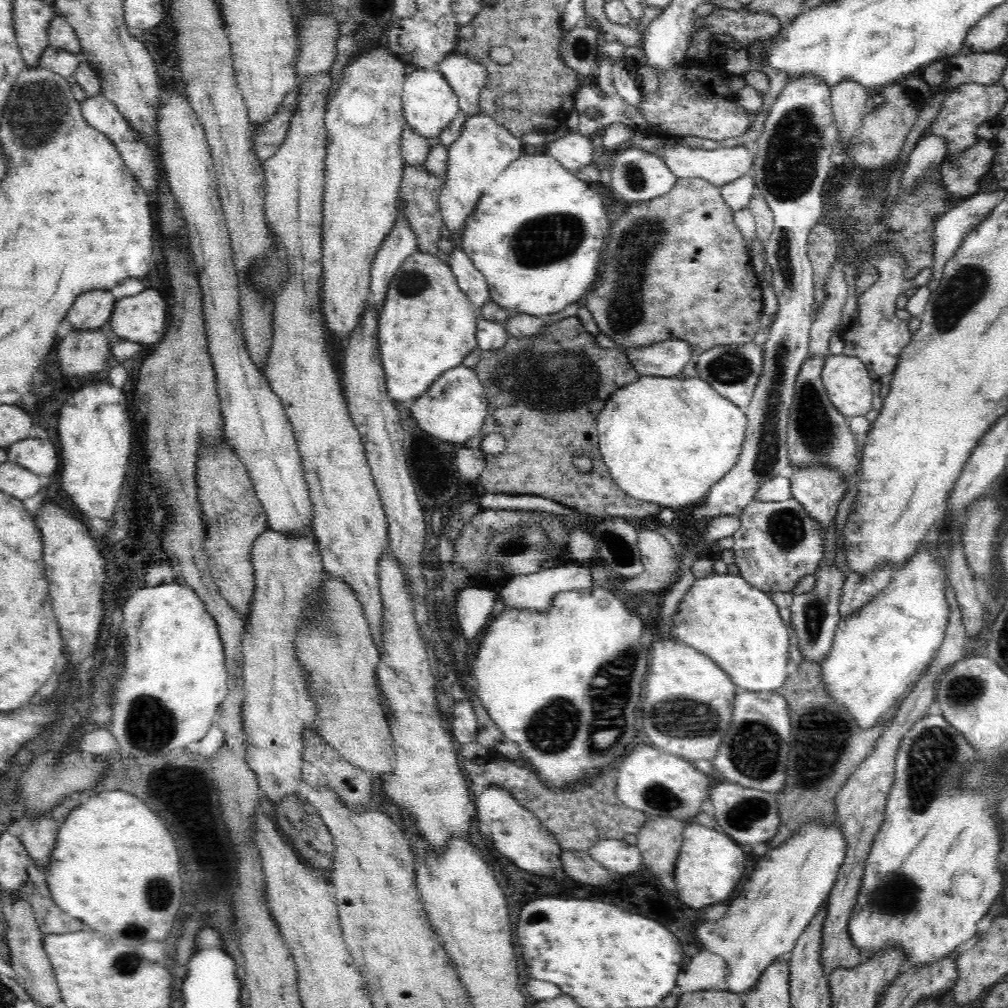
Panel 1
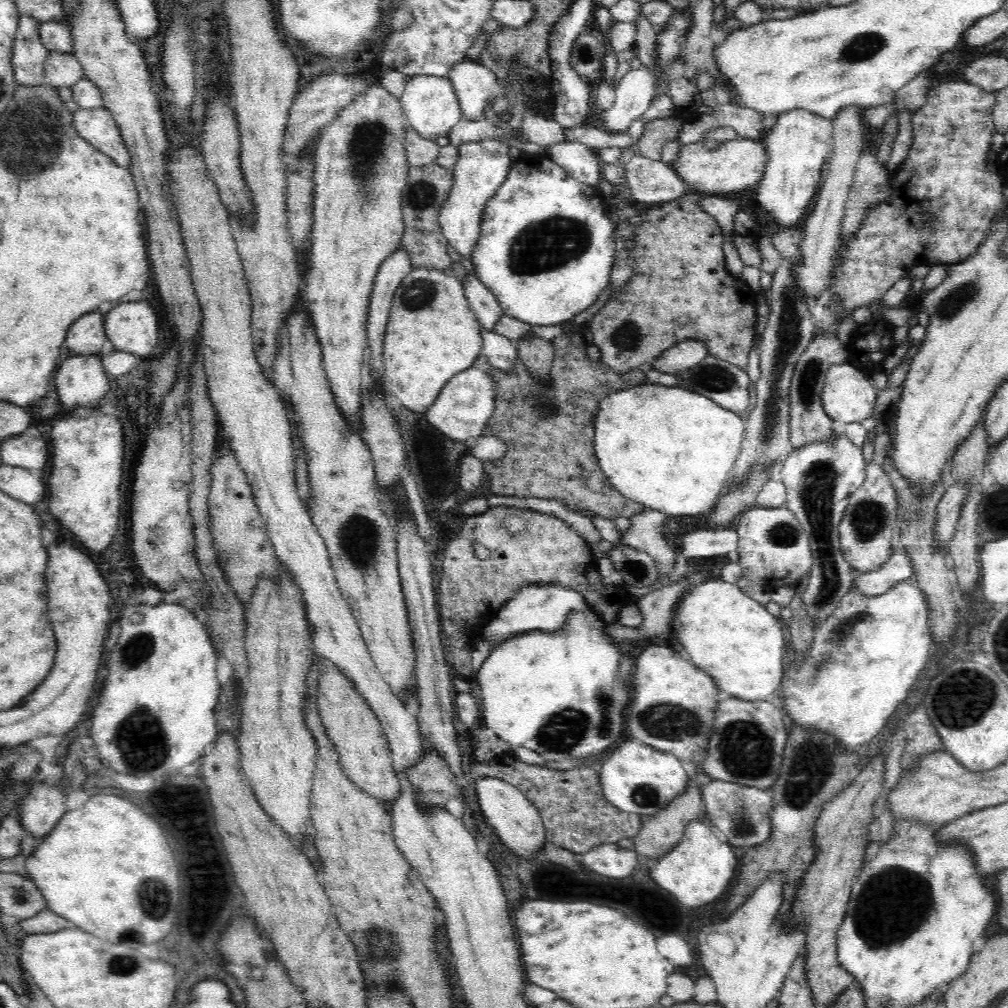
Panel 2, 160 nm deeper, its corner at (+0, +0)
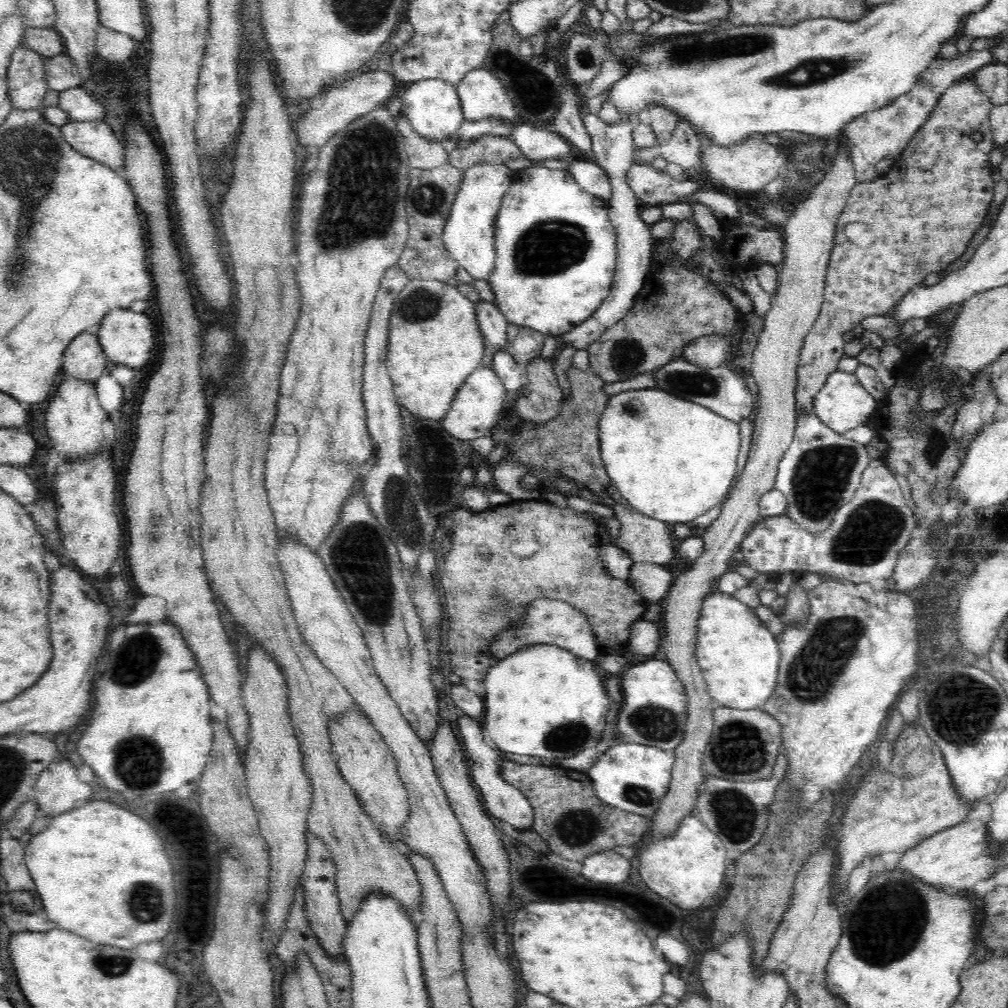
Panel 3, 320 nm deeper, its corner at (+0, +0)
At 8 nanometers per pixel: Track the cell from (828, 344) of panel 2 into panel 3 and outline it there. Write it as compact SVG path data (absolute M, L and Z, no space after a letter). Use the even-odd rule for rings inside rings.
M971 76L963 78L958 84L952 84L938 100L936 108L930 114L930 118L926 120L926 124L918 130L918 133L912 140L910 140L908 146L906 146L904 152L898 159L894 160L891 165L891 169L884 176L875 176L871 181L858 182L857 185L850 191L846 204L842 209L842 212L838 215L838 222L836 223L835 241L832 252L830 253L828 268L826 271L826 284L824 286L824 302L821 307L818 319L814 322L809 334L806 334L804 338L804 347L800 354L800 361L798 368L796 368L797 382L796 382L796 414L813 412L813 402L818 391L824 386L828 376L831 372L836 372L839 361L844 358L844 332L852 331L855 327L859 326L861 322L869 316L882 316L889 314L895 309L897 303L912 289L920 287L926 276L932 274L932 272L939 272L945 269L950 263L954 262L957 258L960 258L968 243L972 240L974 233L980 228L988 207L992 204L992 197L994 196L994 181L992 180L991 168L988 166L988 160L990 160L990 152L994 148L993 134L991 131L990 109L992 104L986 94L979 90L979 86ZM980 132L982 134L982 140L979 142L972 139L972 134ZM851 222L864 222L872 232L874 232L874 242L868 244L866 248L858 248L854 246L846 236L844 236L844 226Z

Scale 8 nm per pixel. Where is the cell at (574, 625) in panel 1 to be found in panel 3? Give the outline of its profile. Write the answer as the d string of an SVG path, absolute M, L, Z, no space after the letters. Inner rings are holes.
M534 643L522 652L514 652L500 659L492 664L484 678L486 705L481 725L484 736L500 751L559 760L596 746L600 742L596 738L600 738L610 712L604 674L602 669L595 666L594 660L580 658L553 644Z

